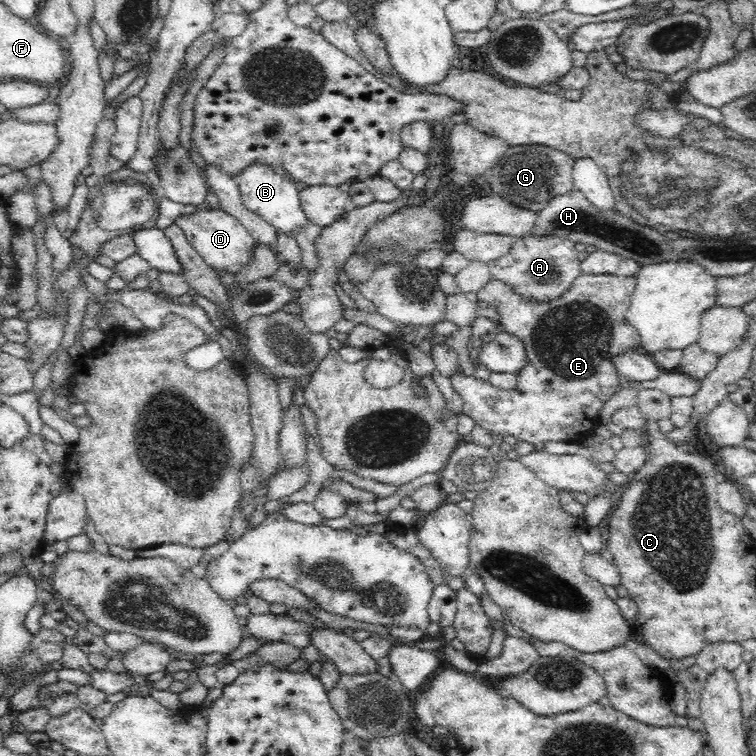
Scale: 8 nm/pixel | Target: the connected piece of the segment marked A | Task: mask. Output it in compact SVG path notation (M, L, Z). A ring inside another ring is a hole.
M529 236L514 241L510 252L487 263L492 278L510 285L530 301L549 301L559 297L581 275L581 262L575 243L558 236Z

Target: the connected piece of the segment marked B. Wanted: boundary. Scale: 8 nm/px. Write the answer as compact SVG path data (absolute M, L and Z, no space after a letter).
M254 161L238 175L238 188L242 206L261 216L278 230L293 236L293 231L309 222L300 206L296 185L287 174L283 174L268 163Z

